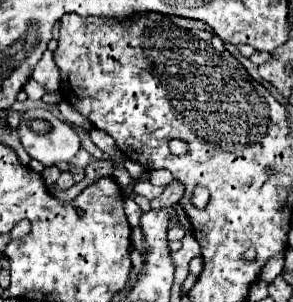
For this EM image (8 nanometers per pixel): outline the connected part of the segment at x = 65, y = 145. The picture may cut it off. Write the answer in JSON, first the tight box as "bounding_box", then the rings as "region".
{"bounding_box":[17,108,81,166],"region":[[[45,108],[25,110],[17,132],[27,154],[43,166],[69,162],[81,148],[81,140],[75,130]]]}

